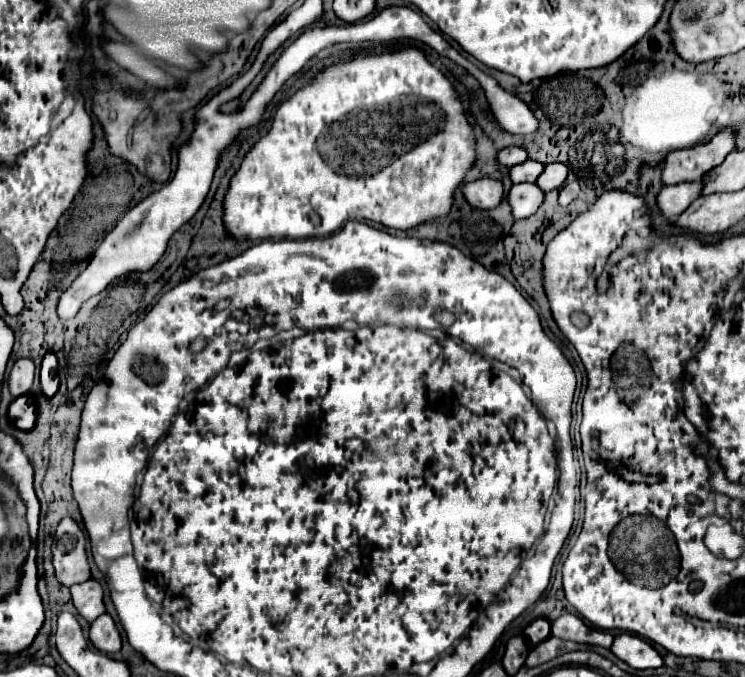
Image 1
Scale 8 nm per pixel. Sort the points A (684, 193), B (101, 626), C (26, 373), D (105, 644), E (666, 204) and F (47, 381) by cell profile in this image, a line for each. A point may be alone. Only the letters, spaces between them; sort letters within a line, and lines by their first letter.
A E
B D
C
F

